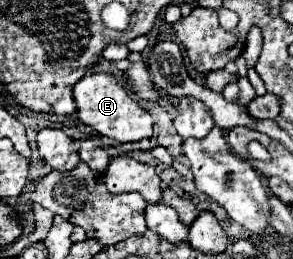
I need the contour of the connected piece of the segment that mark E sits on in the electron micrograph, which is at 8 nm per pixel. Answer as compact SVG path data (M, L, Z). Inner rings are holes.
M86 73L74 85L74 101L80 121L94 127L100 135L106 135L120 143L152 137L150 111L144 109L138 101L134 101L130 93L124 89L124 85L112 73Z

